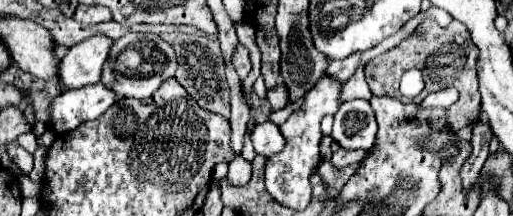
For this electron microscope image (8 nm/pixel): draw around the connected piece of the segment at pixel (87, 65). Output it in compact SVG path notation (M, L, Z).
M104 35L90 37L74 45L60 61L60 83L66 89L80 89L100 81L100 71L108 59L112 41Z

